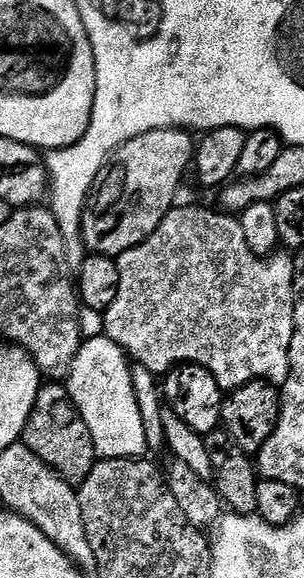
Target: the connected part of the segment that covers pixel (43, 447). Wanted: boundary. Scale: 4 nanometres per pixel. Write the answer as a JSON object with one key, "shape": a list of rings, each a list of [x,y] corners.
{"shape":[[[61,383],[42,384],[35,399],[35,407],[27,419],[23,444],[32,453],[39,455],[39,459],[43,459],[43,463],[57,472],[67,484],[74,487],[85,482],[99,460],[91,431],[87,431],[87,423],[83,423],[81,412],[69,399],[68,388]]]}

